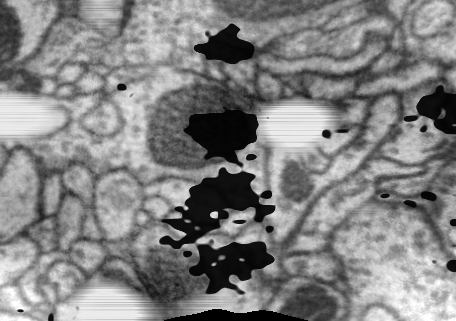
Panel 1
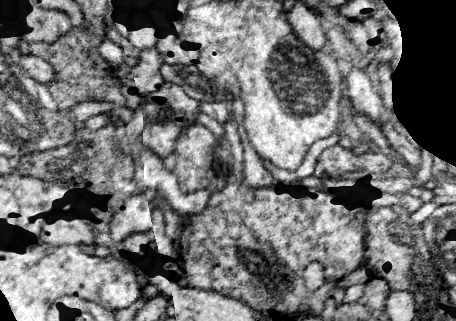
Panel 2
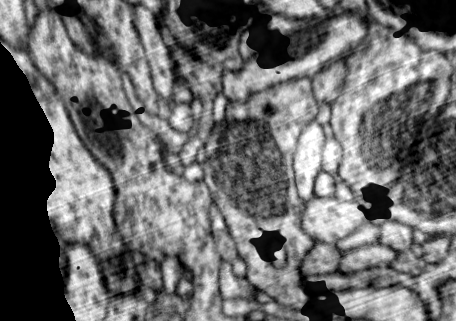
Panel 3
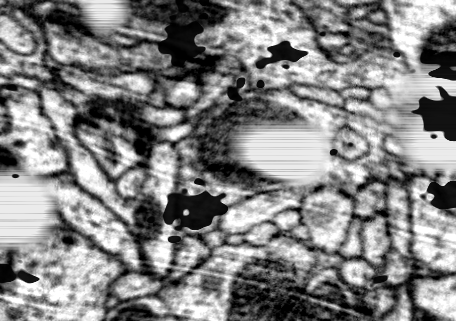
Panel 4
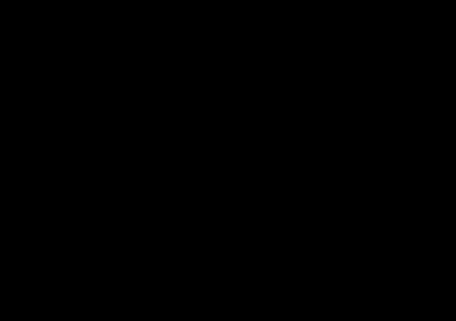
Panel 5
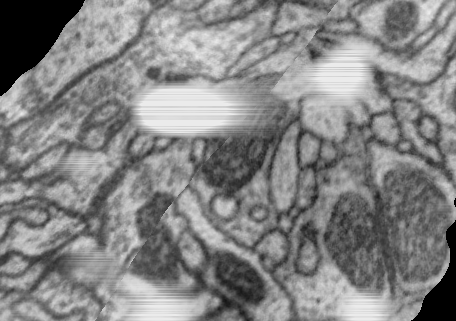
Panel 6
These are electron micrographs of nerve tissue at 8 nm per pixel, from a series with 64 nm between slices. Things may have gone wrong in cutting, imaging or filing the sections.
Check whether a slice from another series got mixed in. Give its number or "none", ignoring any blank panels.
2

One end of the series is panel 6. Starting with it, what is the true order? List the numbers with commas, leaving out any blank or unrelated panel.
6, 3, 4, 1

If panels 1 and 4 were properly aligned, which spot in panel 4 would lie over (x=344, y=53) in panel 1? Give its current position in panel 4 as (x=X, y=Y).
(x=101, y=64)

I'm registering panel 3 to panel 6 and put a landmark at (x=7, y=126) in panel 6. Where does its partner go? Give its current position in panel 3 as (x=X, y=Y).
(x=32, y=62)

